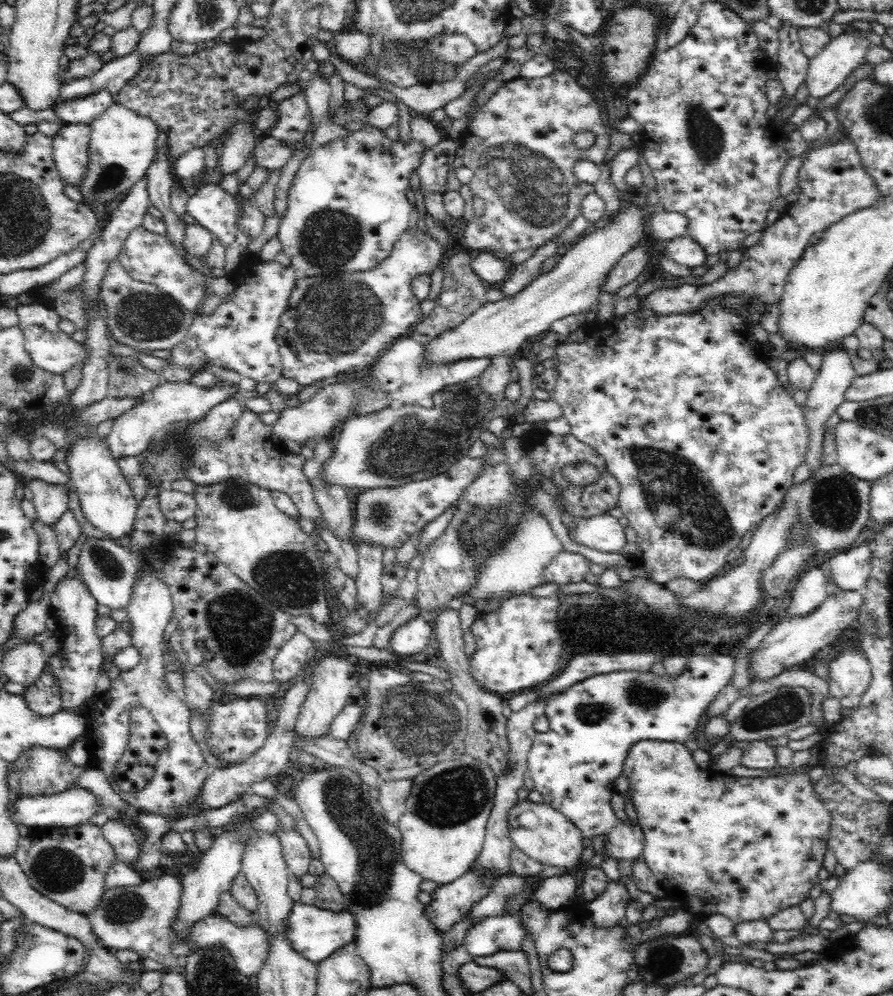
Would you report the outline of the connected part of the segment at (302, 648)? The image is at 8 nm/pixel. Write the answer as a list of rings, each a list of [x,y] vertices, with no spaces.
[[[297,631],[294,636],[278,648],[274,654],[273,675],[275,680],[288,682],[294,678],[300,670],[310,663],[308,650],[312,649],[312,641],[303,633]]]

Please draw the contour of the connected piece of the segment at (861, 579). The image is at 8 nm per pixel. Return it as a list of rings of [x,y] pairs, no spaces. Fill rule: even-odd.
[[[871,546],[852,547],[832,556],[825,565],[840,591],[862,591],[871,572]]]

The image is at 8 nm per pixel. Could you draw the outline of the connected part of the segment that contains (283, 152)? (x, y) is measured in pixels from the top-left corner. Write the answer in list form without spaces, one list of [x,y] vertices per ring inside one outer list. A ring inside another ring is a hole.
[[[267,134],[255,144],[255,166],[261,166],[268,172],[276,168],[281,169],[290,160],[294,150],[296,148]]]

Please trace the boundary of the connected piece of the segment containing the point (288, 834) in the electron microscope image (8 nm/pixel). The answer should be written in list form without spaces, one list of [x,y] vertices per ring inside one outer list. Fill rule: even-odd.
[[[279,828],[277,838],[282,846],[282,857],[288,870],[301,884],[301,877],[309,874],[311,852],[301,834]]]

